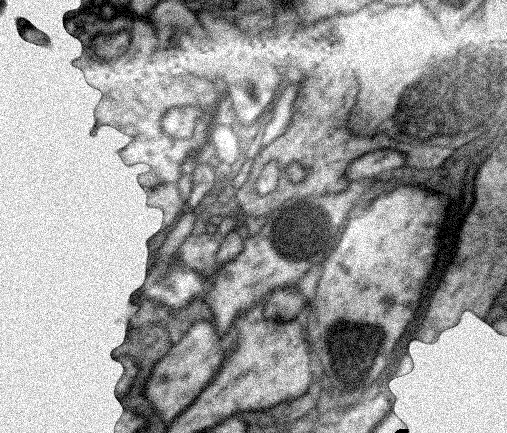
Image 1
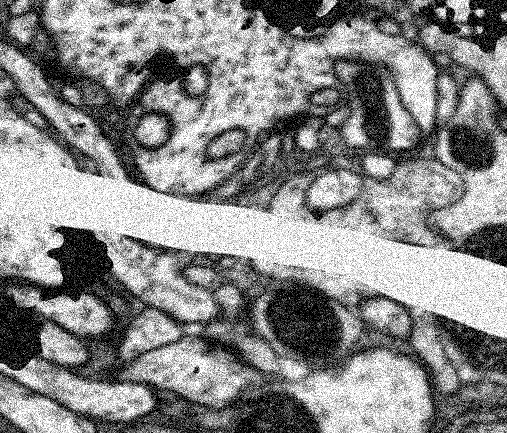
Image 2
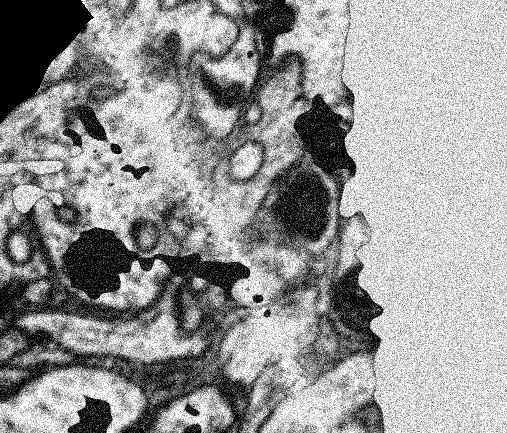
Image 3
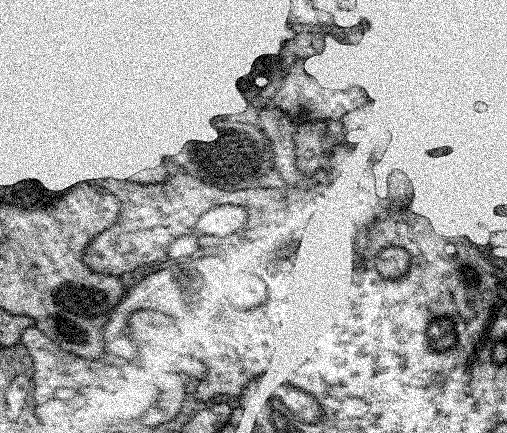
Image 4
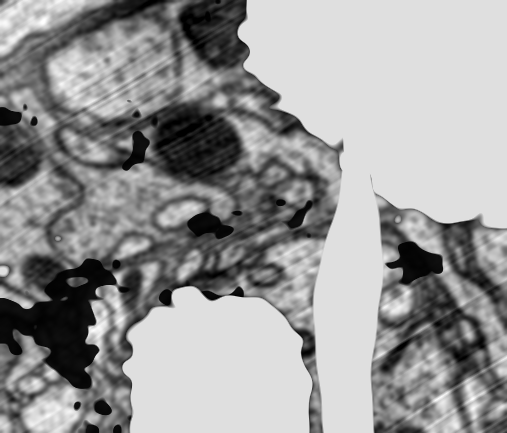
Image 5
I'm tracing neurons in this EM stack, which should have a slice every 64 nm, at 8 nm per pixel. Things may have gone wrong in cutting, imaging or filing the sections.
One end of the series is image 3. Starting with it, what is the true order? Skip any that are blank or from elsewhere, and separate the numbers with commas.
3, 4, 2, 5, 1

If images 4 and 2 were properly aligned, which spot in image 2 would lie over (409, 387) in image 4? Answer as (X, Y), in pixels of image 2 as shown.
(221, 35)

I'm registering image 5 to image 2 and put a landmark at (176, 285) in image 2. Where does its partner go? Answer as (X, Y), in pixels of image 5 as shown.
(324, 181)

